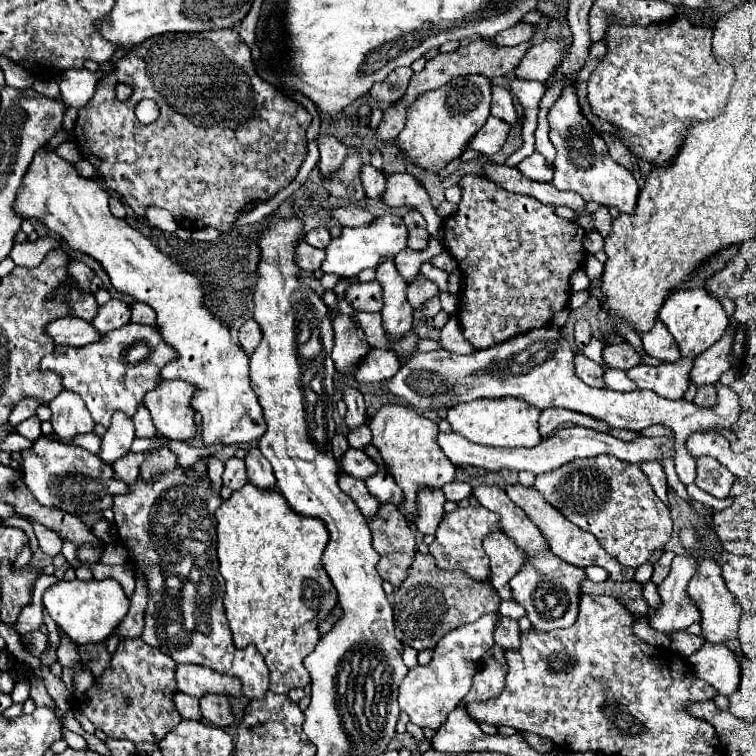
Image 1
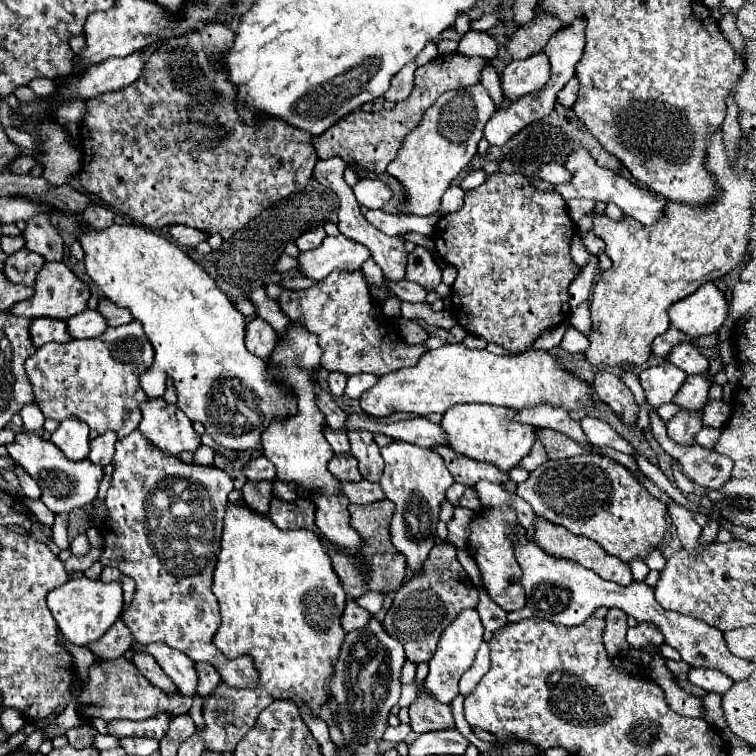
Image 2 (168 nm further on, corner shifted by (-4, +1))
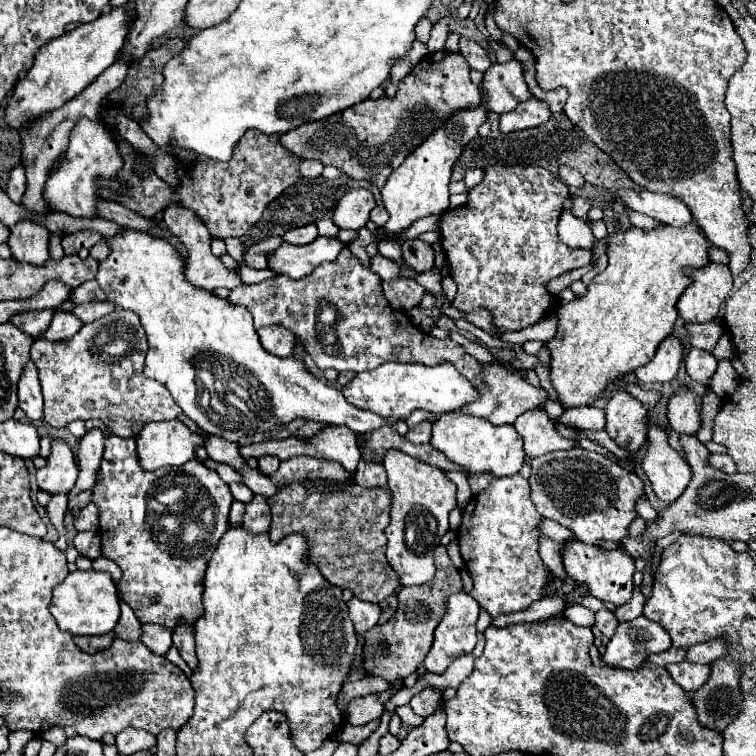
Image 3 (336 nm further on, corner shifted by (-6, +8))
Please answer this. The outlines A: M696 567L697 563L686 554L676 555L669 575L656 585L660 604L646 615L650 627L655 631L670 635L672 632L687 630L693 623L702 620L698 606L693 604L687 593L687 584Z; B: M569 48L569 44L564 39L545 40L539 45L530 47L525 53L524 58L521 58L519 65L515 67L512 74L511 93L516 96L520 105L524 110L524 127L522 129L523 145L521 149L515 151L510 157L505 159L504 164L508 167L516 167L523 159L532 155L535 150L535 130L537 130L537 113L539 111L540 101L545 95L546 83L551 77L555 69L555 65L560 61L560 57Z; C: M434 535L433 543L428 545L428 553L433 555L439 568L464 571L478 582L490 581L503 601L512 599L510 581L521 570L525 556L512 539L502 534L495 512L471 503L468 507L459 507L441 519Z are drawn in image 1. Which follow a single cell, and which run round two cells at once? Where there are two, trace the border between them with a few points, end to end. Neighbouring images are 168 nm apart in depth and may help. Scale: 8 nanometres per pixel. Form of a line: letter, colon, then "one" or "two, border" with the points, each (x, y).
A: one
B: two, border (512, 77), (536, 80), (545, 84)
C: two, border (500, 532), (494, 530), (481, 542), (489, 562), (489, 580)

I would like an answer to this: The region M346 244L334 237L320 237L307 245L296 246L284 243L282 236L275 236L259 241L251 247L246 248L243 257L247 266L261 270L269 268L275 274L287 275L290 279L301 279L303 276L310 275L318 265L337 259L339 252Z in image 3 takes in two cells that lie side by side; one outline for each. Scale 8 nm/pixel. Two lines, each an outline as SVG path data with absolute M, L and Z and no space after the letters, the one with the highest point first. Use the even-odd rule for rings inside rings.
M275 236L251 245L243 252L246 265L257 270L267 268L267 255L275 251L275 248L281 244L283 244L282 236Z
M320 237L307 245L281 244L267 255L267 268L275 274L301 279L310 275L318 265L337 259L346 244L334 237Z

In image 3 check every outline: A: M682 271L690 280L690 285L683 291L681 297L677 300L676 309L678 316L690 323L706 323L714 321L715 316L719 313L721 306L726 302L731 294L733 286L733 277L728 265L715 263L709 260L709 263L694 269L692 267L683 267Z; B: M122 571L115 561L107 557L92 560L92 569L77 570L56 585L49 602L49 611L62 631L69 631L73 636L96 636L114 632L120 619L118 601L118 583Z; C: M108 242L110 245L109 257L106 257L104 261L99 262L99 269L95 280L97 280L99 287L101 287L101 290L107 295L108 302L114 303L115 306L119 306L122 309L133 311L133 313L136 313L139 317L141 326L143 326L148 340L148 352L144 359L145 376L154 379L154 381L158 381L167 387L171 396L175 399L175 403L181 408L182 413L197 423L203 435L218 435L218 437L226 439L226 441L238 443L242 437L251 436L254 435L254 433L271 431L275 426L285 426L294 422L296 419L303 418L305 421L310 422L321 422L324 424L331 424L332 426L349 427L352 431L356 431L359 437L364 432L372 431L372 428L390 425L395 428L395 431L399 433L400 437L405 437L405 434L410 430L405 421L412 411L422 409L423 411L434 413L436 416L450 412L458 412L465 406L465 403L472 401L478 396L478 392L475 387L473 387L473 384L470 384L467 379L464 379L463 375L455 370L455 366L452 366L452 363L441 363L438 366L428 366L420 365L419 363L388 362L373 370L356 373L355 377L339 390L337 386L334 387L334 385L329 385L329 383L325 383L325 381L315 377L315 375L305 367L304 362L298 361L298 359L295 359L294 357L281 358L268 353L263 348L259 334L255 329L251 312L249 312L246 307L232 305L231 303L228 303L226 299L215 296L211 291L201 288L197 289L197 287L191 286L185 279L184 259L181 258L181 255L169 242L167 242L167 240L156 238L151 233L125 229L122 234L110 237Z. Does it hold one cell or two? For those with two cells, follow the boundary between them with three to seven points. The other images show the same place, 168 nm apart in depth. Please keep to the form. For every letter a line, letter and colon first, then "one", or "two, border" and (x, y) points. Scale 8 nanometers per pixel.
A: one
B: two, border (92, 568), (97, 571), (105, 571), (116, 585)
C: two, border (339, 390), (357, 408), (370, 410), (386, 421), (404, 422)

